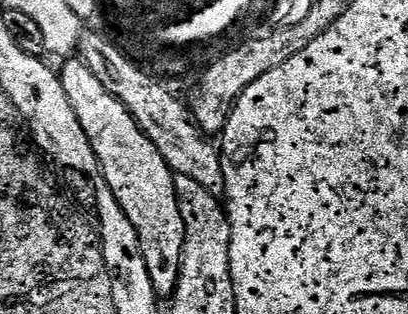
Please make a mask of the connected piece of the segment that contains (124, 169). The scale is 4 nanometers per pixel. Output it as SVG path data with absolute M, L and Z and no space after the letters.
M71 58L64 64L67 65L64 66L63 72L61 68L63 89L77 114L77 122L81 122L81 130L85 130L85 134L93 146L95 157L99 160L99 169L103 171L103 177L107 180L109 190L117 198L121 210L127 215L137 234L139 249L143 255L145 266L149 270L149 278L151 285L155 288L155 295L159 298L174 297L175 287L181 274L181 258L185 246L185 222L181 218L181 210L177 206L175 176L171 167L165 162L165 158L161 158L157 146L153 146L153 142L149 142L149 138L137 126L133 114L129 114L126 106L116 96L109 94L109 90L105 90L105 86L101 86L101 82L97 82L93 70L89 70L89 66L83 63L82 59Z

